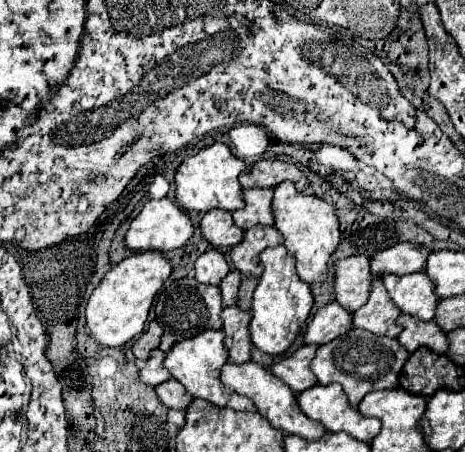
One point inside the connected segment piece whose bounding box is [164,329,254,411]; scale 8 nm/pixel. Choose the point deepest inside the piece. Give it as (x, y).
(196, 363)

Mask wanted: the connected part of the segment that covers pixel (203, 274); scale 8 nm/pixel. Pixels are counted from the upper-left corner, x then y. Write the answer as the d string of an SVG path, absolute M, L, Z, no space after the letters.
M208 249L206 253L202 253L196 263L194 263L194 271L196 271L196 281L204 283L204 285L218 285L226 273L230 271L226 257L218 251L218 249Z

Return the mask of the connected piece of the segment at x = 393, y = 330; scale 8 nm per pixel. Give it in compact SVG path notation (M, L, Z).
M380 279L372 281L370 287L370 297L366 305L356 309L352 313L352 323L358 329L366 329L376 335L386 335L386 337L398 337L400 327L396 325L398 319L398 309L394 309L394 303L390 297L386 297L386 289Z

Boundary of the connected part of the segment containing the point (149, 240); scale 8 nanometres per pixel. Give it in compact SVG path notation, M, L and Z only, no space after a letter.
M150 199L142 211L134 217L134 221L130 223L126 235L124 235L124 245L130 251L158 251L158 253L166 253L172 251L176 247L182 247L190 237L192 237L192 223L188 219L188 215L174 205L170 199L160 199L154 201Z

